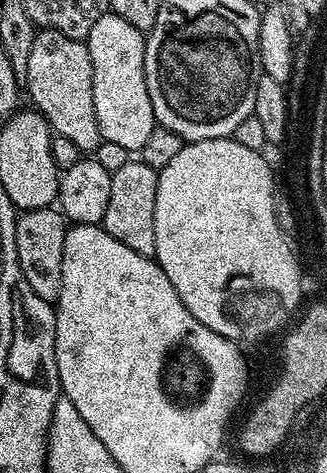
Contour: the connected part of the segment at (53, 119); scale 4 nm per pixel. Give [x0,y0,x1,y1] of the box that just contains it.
[26,29,100,150]

